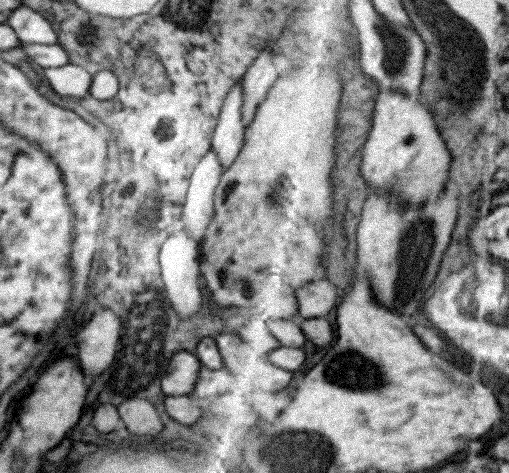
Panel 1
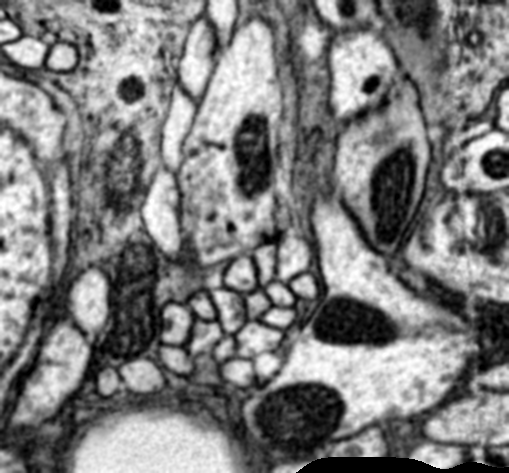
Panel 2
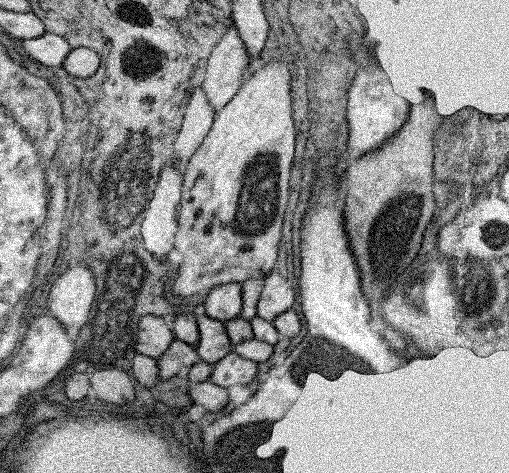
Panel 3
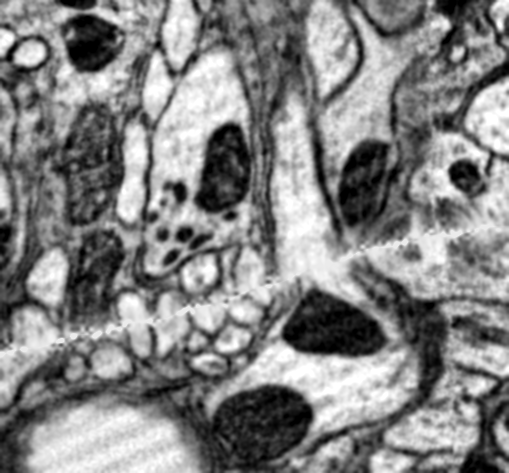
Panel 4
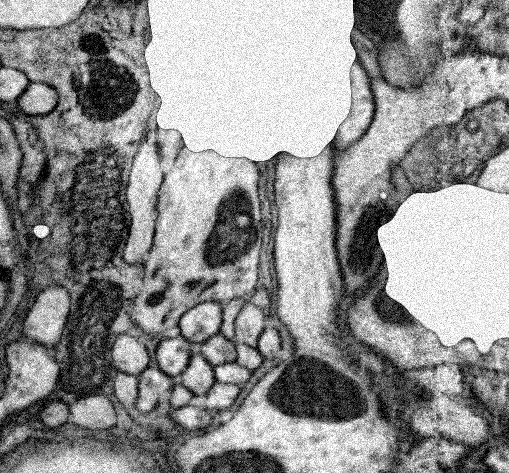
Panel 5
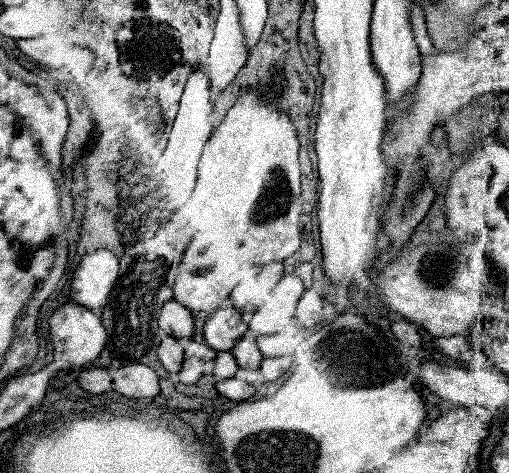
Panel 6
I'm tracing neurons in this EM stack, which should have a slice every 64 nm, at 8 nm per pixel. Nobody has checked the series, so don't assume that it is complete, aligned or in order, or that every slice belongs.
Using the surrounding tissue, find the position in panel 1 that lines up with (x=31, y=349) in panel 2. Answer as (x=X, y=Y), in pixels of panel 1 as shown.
(x=30, y=373)

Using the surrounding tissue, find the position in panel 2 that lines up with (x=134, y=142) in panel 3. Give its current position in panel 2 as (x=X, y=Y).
(x=121, y=129)

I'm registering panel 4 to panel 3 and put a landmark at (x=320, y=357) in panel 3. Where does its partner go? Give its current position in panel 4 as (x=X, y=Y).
(x=317, y=316)

